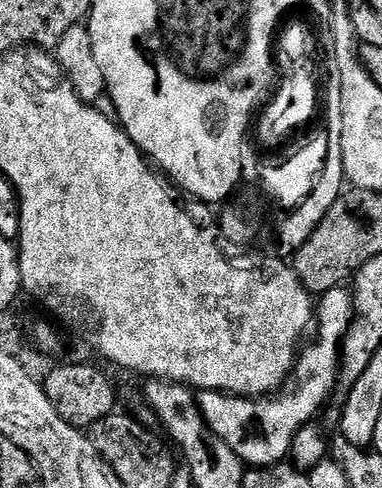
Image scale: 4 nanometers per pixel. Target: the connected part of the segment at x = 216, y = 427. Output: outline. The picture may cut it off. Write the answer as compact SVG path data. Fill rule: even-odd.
M346 286L334 287L318 296L315 340L311 344L308 342L298 352L293 372L295 387L284 386L278 393L266 397L227 395L223 391L198 392L199 409L207 428L221 441L225 441L225 445L229 445L229 449L233 449L233 453L237 453L237 457L241 457L248 468L273 467L284 462L291 454L293 437L316 418L315 414L326 401L327 394L336 390L339 382L339 353L353 316L355 301Z

